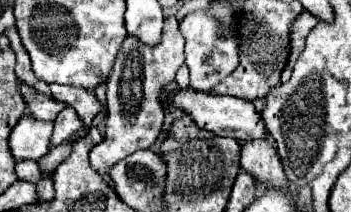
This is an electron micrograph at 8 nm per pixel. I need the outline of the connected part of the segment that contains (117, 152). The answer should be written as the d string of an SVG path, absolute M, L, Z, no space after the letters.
M174 16L166 18L162 28L162 42L158 42L158 46L146 46L144 42L138 42L138 38L132 38L130 34L124 38L106 84L106 96L108 96L106 136L104 142L96 144L90 150L90 164L98 174L102 174L102 178L110 186L112 180L108 176L108 168L136 150L150 148L150 144L158 138L164 122L164 112L158 94L168 82L174 80L174 74L182 64L184 64L184 38L178 30L178 20Z

